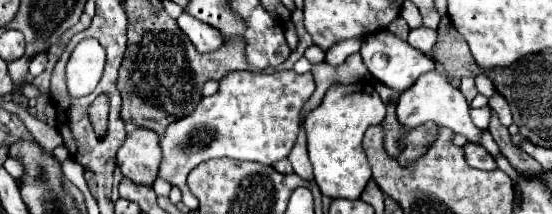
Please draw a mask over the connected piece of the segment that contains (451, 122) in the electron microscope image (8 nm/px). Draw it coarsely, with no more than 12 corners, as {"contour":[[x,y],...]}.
{"contour":[[437,72],[399,96],[407,132],[431,120],[481,144],[463,94]]}

